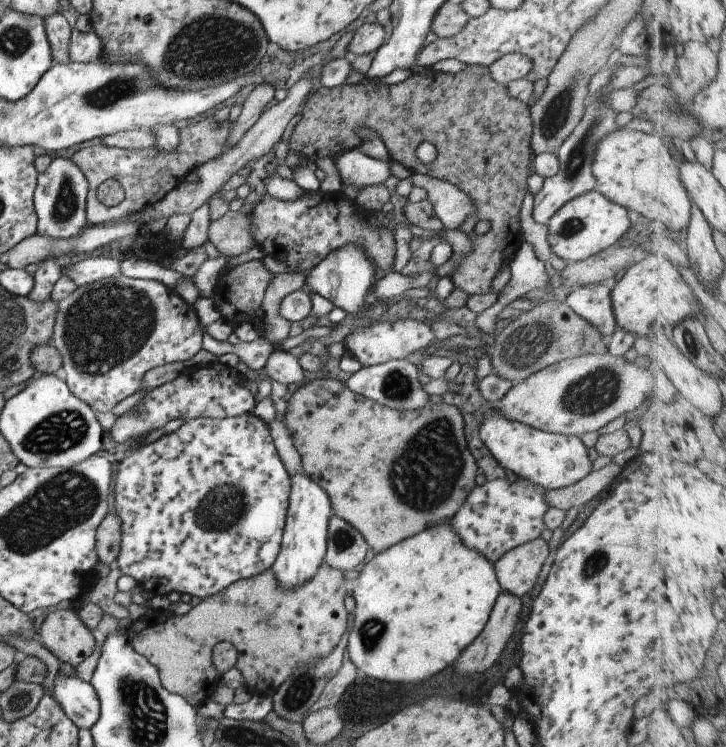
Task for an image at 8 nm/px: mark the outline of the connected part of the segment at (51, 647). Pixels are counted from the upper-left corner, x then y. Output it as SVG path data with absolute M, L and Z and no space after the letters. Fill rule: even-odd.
M67 605L45 614L38 634L39 642L58 661L71 666L83 662L97 648L91 631Z

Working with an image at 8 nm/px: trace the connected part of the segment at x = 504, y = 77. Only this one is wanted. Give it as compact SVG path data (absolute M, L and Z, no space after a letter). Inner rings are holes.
M509 53L489 64L487 70L491 80L507 85L511 81L524 79L531 66L531 60L524 54Z

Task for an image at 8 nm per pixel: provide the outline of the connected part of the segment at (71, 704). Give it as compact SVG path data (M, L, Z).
M57 673L51 696L77 728L87 729L99 718L99 702L89 682Z

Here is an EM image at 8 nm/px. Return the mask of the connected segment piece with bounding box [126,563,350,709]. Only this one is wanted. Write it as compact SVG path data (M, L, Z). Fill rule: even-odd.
M321 563L317 572L307 582L291 590L281 590L277 578L269 569L253 578L233 581L232 585L221 592L202 598L187 614L179 616L150 610L126 630L126 635L131 648L139 656L144 656L149 664L156 666L161 686L167 692L181 696L194 709L197 704L209 699L218 686L219 674L211 662L213 646L217 642L229 642L236 649L234 666L243 677L244 688L250 694L268 695L275 692L297 664L309 664L313 660L325 658L337 646L341 636L345 636L349 626L349 614L343 607L343 599L349 590L350 586L343 578L343 571L335 570L325 563Z

